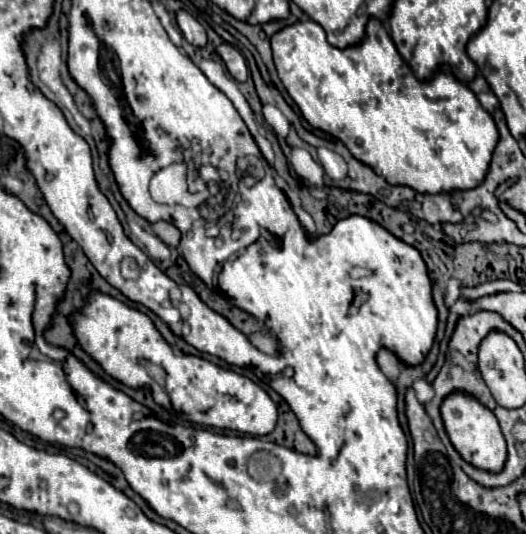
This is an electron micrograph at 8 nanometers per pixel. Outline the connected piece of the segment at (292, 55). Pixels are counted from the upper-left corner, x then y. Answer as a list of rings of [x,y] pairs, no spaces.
[[[371,18],[365,38],[357,46],[345,50],[333,48],[323,28],[313,20],[283,28],[271,38],[271,46],[279,78],[299,106],[303,118],[313,128],[339,138],[359,162],[389,180],[389,184],[409,186],[421,194],[437,194],[469,190],[485,180],[493,150],[499,142],[491,114],[483,110],[477,96],[465,84],[457,82],[447,68],[437,72],[429,82],[417,80],[393,46],[383,22]]]

